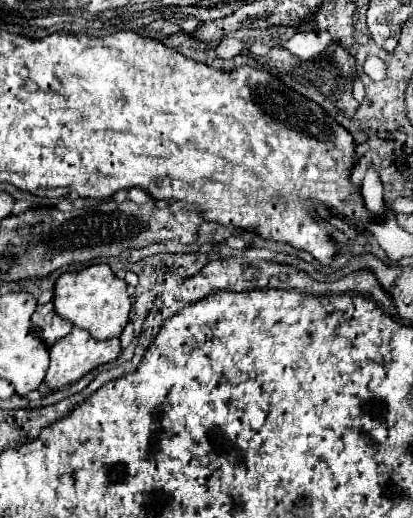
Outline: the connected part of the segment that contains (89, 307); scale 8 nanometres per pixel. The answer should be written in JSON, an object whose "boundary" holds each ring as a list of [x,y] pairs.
{"boundary":[[[94,264],[76,272],[64,272],[58,278],[54,306],[58,316],[90,332],[92,338],[108,340],[108,338],[118,338],[126,328],[128,314],[132,310],[132,300],[128,294],[128,284],[116,278],[108,264]]]}

